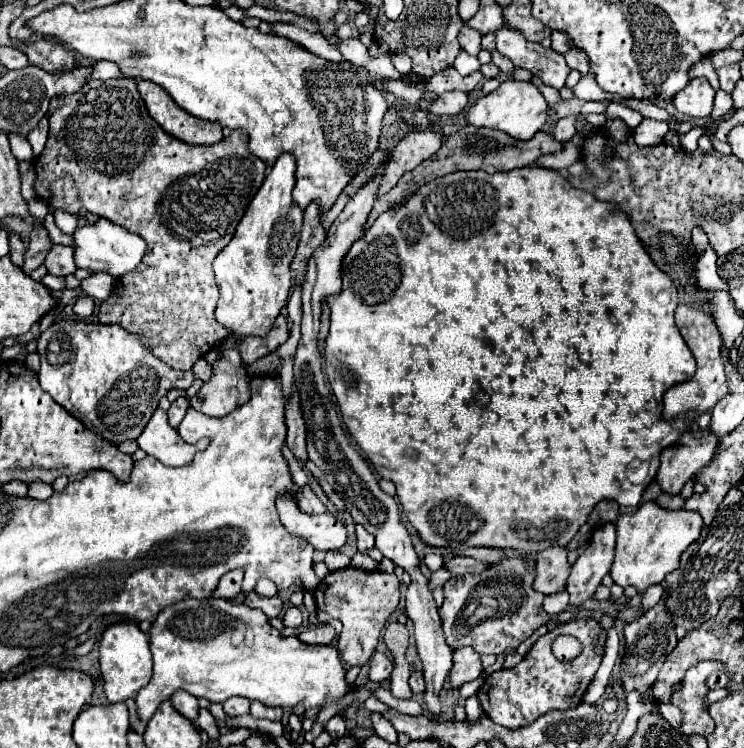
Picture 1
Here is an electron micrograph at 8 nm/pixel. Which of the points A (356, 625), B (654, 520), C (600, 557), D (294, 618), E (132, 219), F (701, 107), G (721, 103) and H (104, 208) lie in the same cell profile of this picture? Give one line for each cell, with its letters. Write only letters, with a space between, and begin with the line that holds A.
A
B
C
D
E H
F
G

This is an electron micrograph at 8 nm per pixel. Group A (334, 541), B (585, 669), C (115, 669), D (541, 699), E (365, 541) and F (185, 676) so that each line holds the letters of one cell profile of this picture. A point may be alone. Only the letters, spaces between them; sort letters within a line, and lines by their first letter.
A
B D
C
E
F

